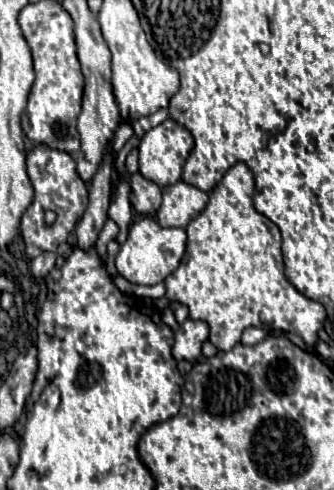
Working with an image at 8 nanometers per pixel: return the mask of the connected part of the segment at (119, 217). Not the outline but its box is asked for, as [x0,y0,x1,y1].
[108,177,132,244]

